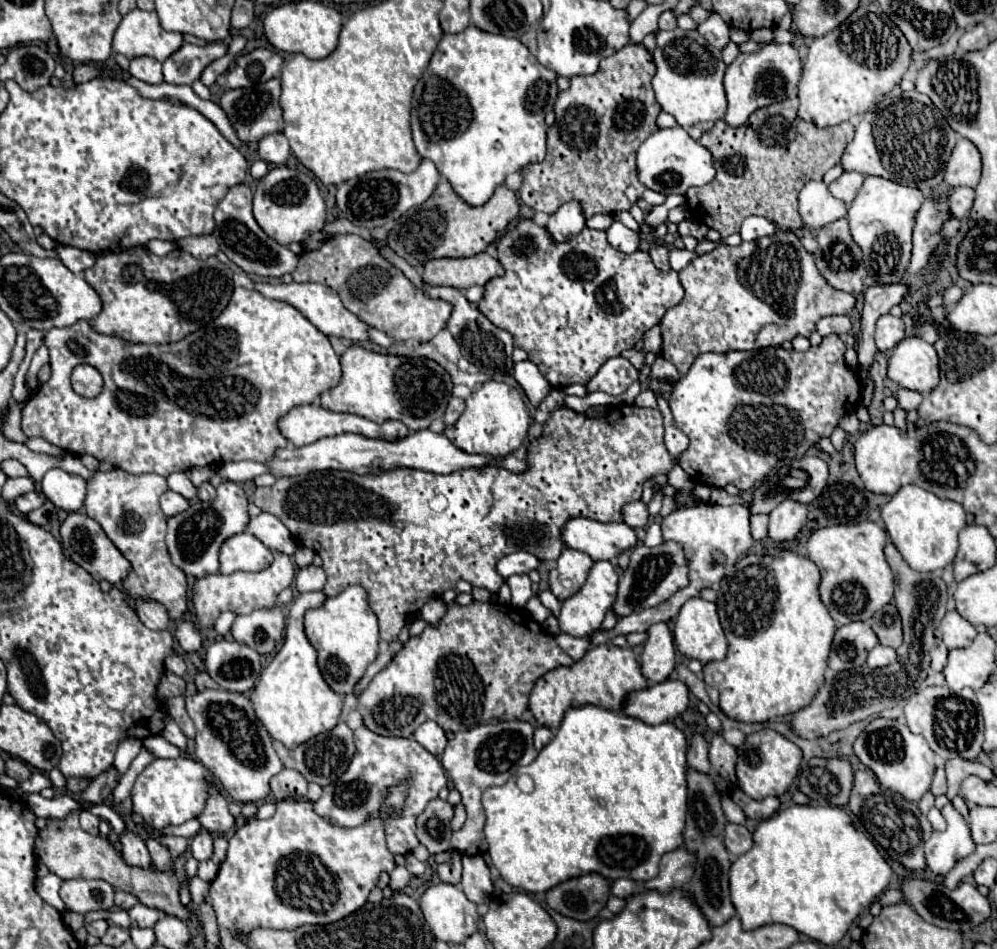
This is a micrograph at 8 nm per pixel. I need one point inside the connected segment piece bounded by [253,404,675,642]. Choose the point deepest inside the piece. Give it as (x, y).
(406, 536)

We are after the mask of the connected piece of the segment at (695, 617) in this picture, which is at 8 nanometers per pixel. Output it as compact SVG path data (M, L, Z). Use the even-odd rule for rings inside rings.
M691 598L679 610L673 638L681 654L703 664L723 660L727 652L727 640L717 618L717 608L713 602L701 598Z

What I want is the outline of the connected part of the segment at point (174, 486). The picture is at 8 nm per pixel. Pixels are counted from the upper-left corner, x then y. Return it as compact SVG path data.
M175 472L167 478L169 488L181 496L185 496L187 500L195 500L197 498L197 488L191 484L191 480L185 476L185 472Z

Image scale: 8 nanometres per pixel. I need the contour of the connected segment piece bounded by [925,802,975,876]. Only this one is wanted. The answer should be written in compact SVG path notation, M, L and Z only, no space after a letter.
M951 802L943 806L941 814L947 820L947 828L943 832L933 832L925 842L927 866L935 876L947 874L959 860L975 852L975 842L969 834L969 826Z

